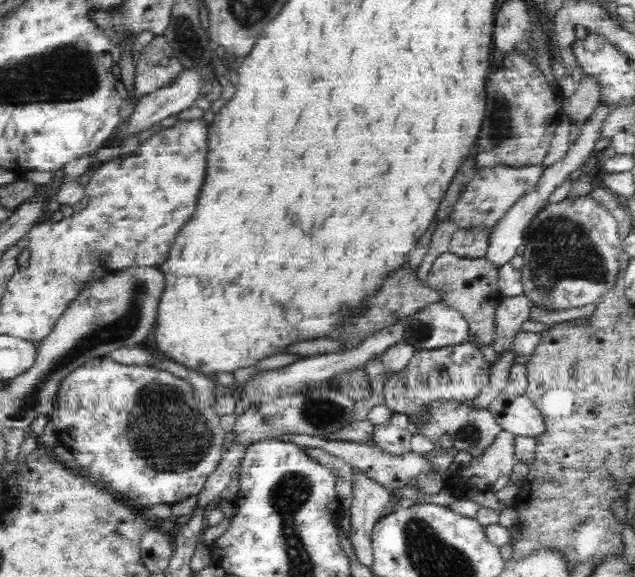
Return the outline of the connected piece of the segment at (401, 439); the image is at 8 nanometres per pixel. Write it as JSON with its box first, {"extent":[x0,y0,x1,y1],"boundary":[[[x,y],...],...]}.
{"extent":[373,412,411,457],"boundary":[[[394,412],[388,422],[377,424],[373,428],[373,443],[391,457],[409,453],[411,437],[408,416],[399,412]]]}

